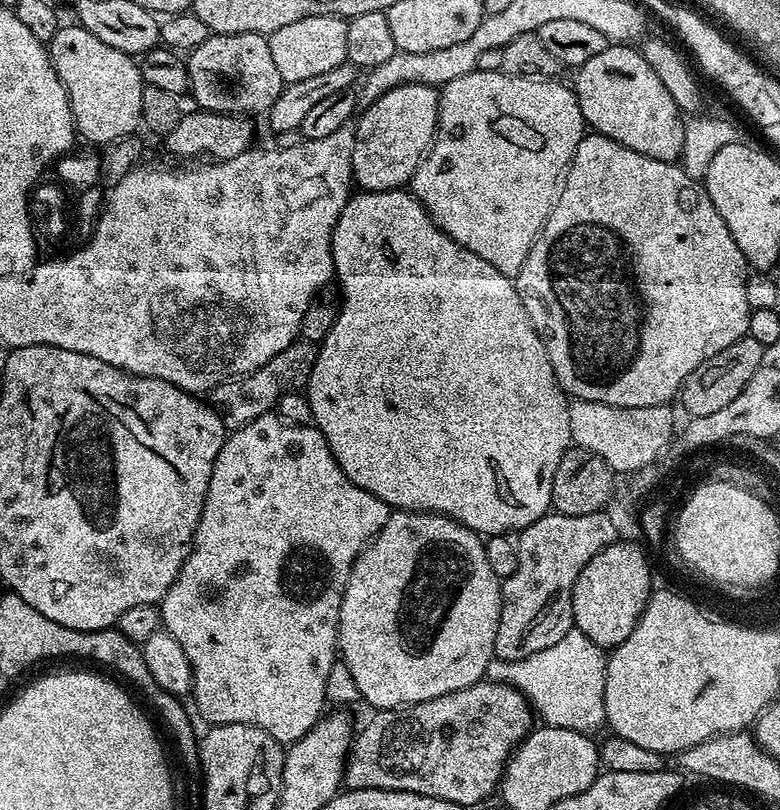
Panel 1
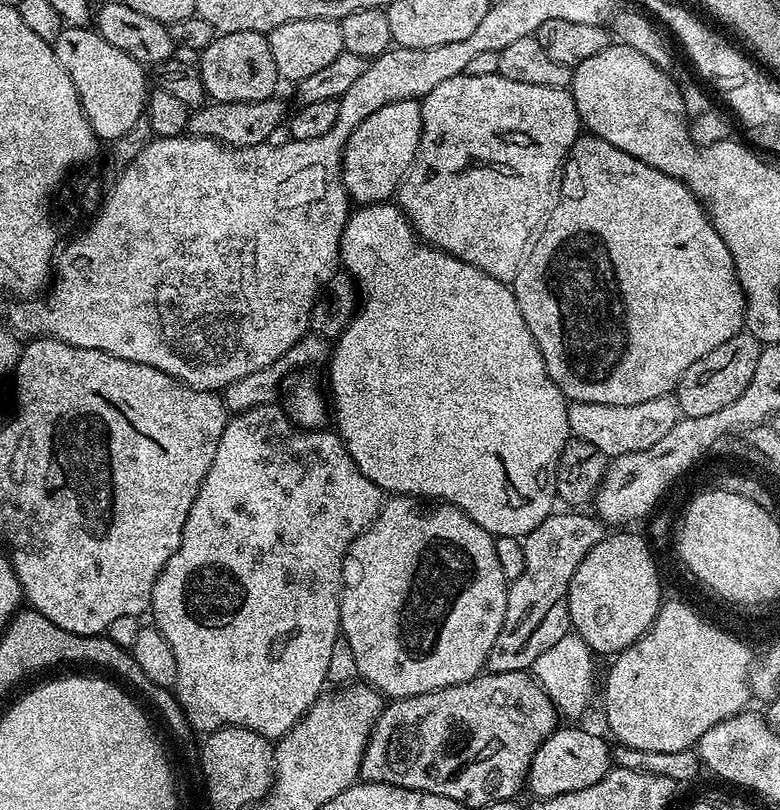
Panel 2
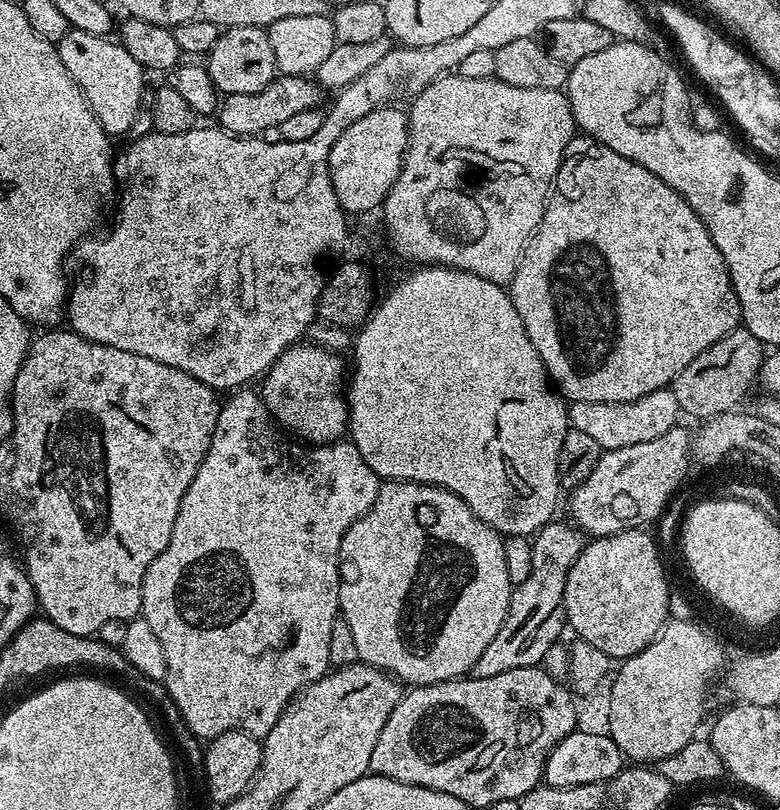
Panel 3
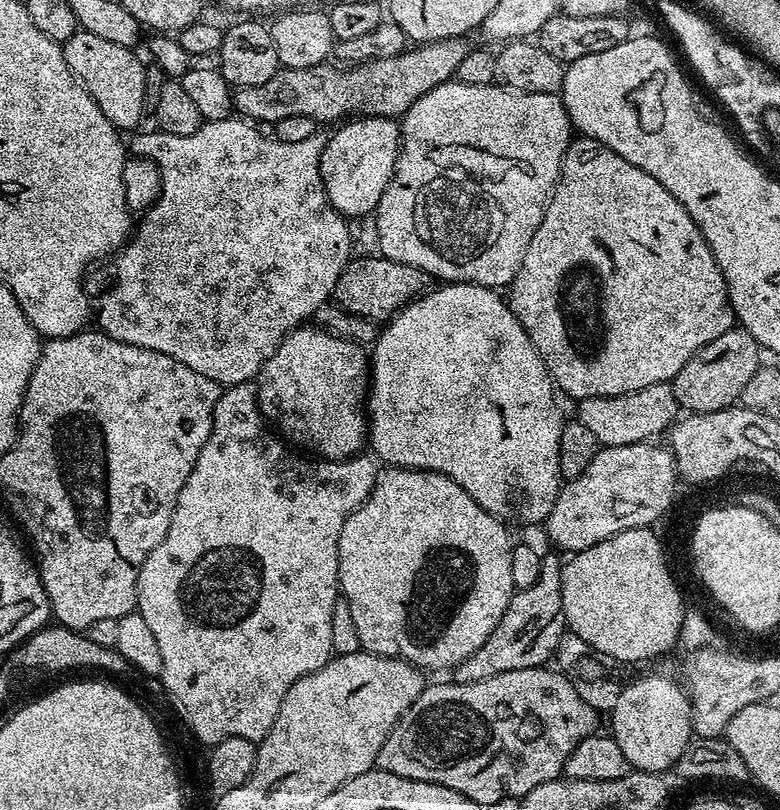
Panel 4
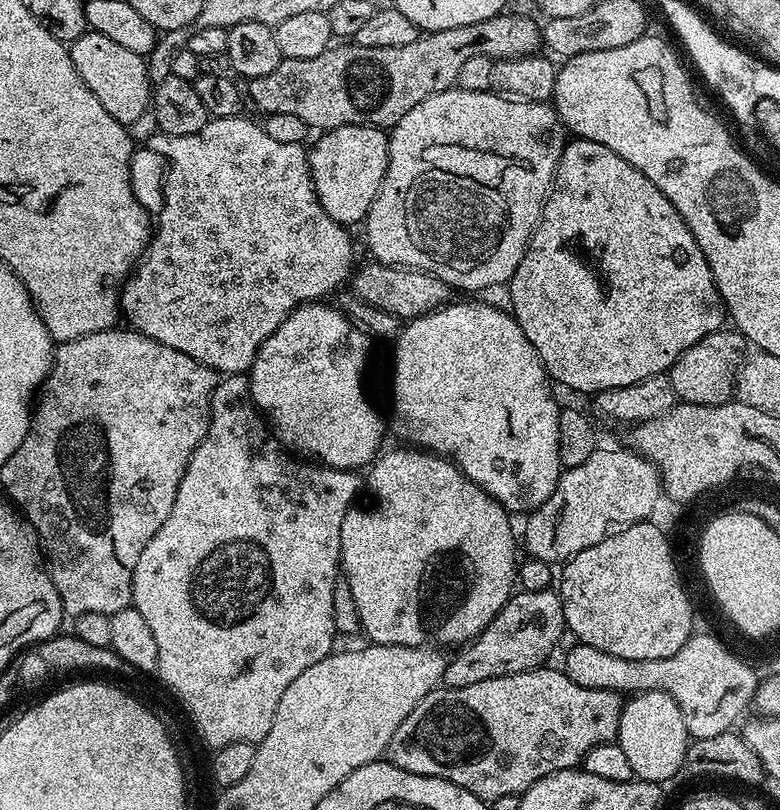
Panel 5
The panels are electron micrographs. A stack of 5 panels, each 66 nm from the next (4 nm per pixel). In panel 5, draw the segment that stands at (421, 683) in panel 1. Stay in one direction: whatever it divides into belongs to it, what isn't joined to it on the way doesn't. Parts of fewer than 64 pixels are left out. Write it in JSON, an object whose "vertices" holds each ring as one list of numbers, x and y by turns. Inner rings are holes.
{"vertices":[[396,446,393,452,385,451,367,469,366,492,368,497,364,504,353,503,349,508,346,518,342,518,342,538,340,539,340,567,342,577,350,584,351,593,354,594,355,605,358,606,358,616,361,618,363,635,373,644,385,644,386,646,445,646,444,644,456,644,464,646,476,639,488,623,506,606,506,602,514,595,517,587,516,569,518,567,518,555,516,556,516,544,518,548,518,536,512,533,513,517,496,501,490,498,466,474,461,468,457,468,453,461,423,450,415,450,410,446]]}

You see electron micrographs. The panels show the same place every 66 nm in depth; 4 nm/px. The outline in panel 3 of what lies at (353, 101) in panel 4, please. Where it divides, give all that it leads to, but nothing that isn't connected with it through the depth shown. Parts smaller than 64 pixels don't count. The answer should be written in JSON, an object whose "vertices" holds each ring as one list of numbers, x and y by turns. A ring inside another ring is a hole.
{"vertices":[[277,75,258,94,230,94,220,101,218,109,219,127,225,132,232,132,236,136,260,136,267,128,279,129,280,124,290,115,320,108,322,89,315,79,307,76]]}

